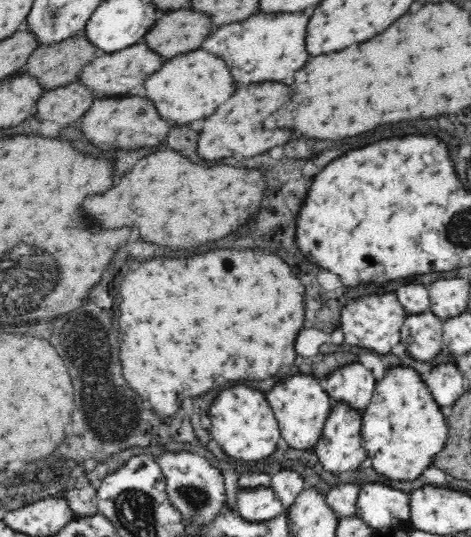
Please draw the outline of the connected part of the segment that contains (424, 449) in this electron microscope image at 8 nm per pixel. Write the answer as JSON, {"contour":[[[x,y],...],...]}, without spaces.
{"contour":[[[393,367],[374,387],[373,399],[363,409],[362,440],[363,447],[373,463],[373,469],[395,481],[413,481],[427,469],[435,453],[439,453],[447,441],[449,426],[441,413],[440,405],[435,403],[428,385],[421,380],[419,373],[411,367]]]}

